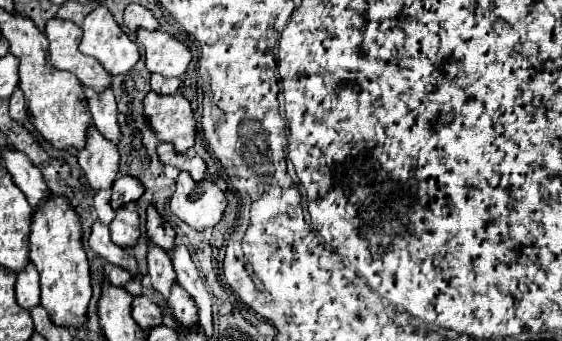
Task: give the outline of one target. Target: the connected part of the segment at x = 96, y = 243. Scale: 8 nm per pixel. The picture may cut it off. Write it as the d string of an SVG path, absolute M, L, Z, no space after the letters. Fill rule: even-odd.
M94 222L92 224L92 232L88 236L88 244L90 248L94 250L94 254L98 254L100 258L104 258L106 262L110 264L116 264L116 266L122 266L124 270L130 270L136 278L140 278L140 272L138 272L138 264L134 260L134 256L124 250L124 248L118 248L112 240L110 240L110 230L106 224L102 222Z

